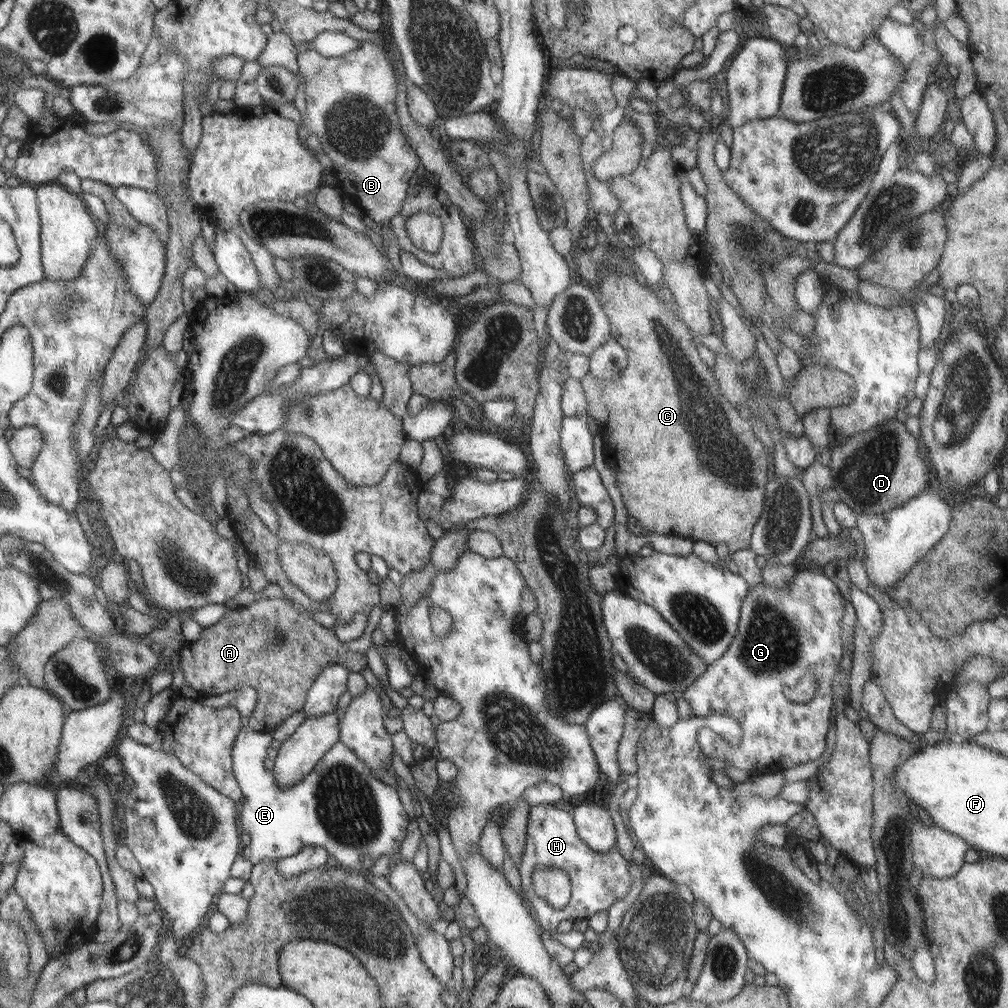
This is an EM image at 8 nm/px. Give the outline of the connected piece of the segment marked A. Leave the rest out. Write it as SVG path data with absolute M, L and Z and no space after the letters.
M258 595L249 606L229 606L220 622L203 627L201 637L183 644L178 653L186 681L203 696L218 696L246 686L254 688L258 698L247 725L265 736L294 712L303 711L307 693L325 666L342 663L354 672L361 672L364 667L368 667L365 654L347 649L334 630L299 613L285 599L262 595Z

